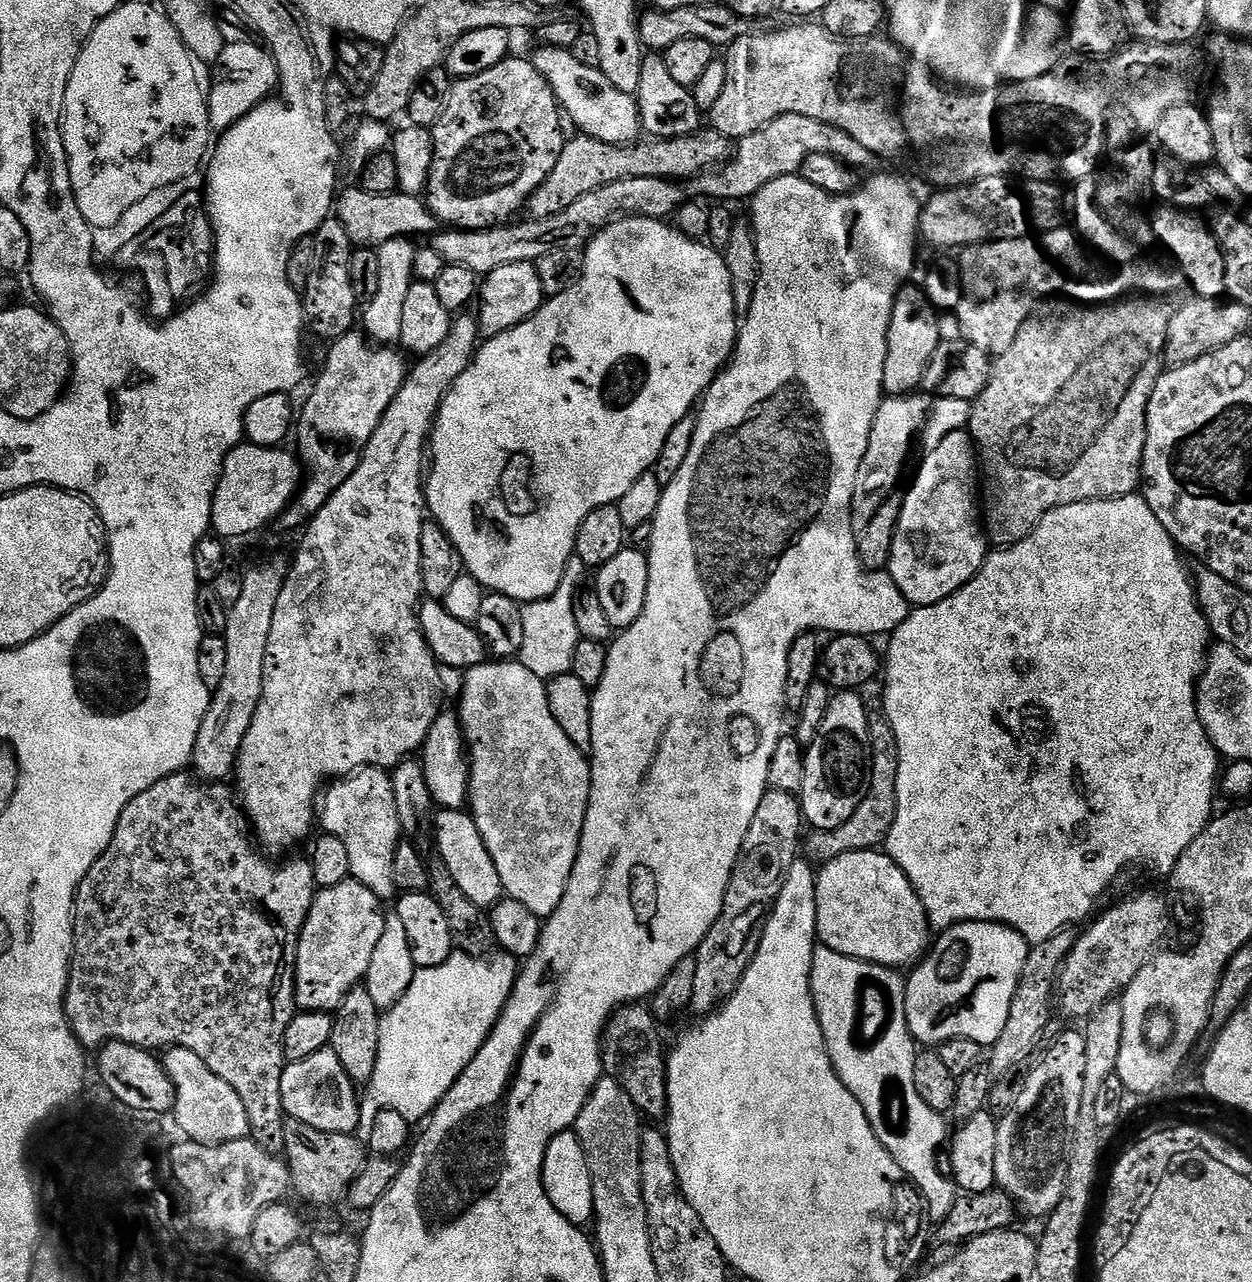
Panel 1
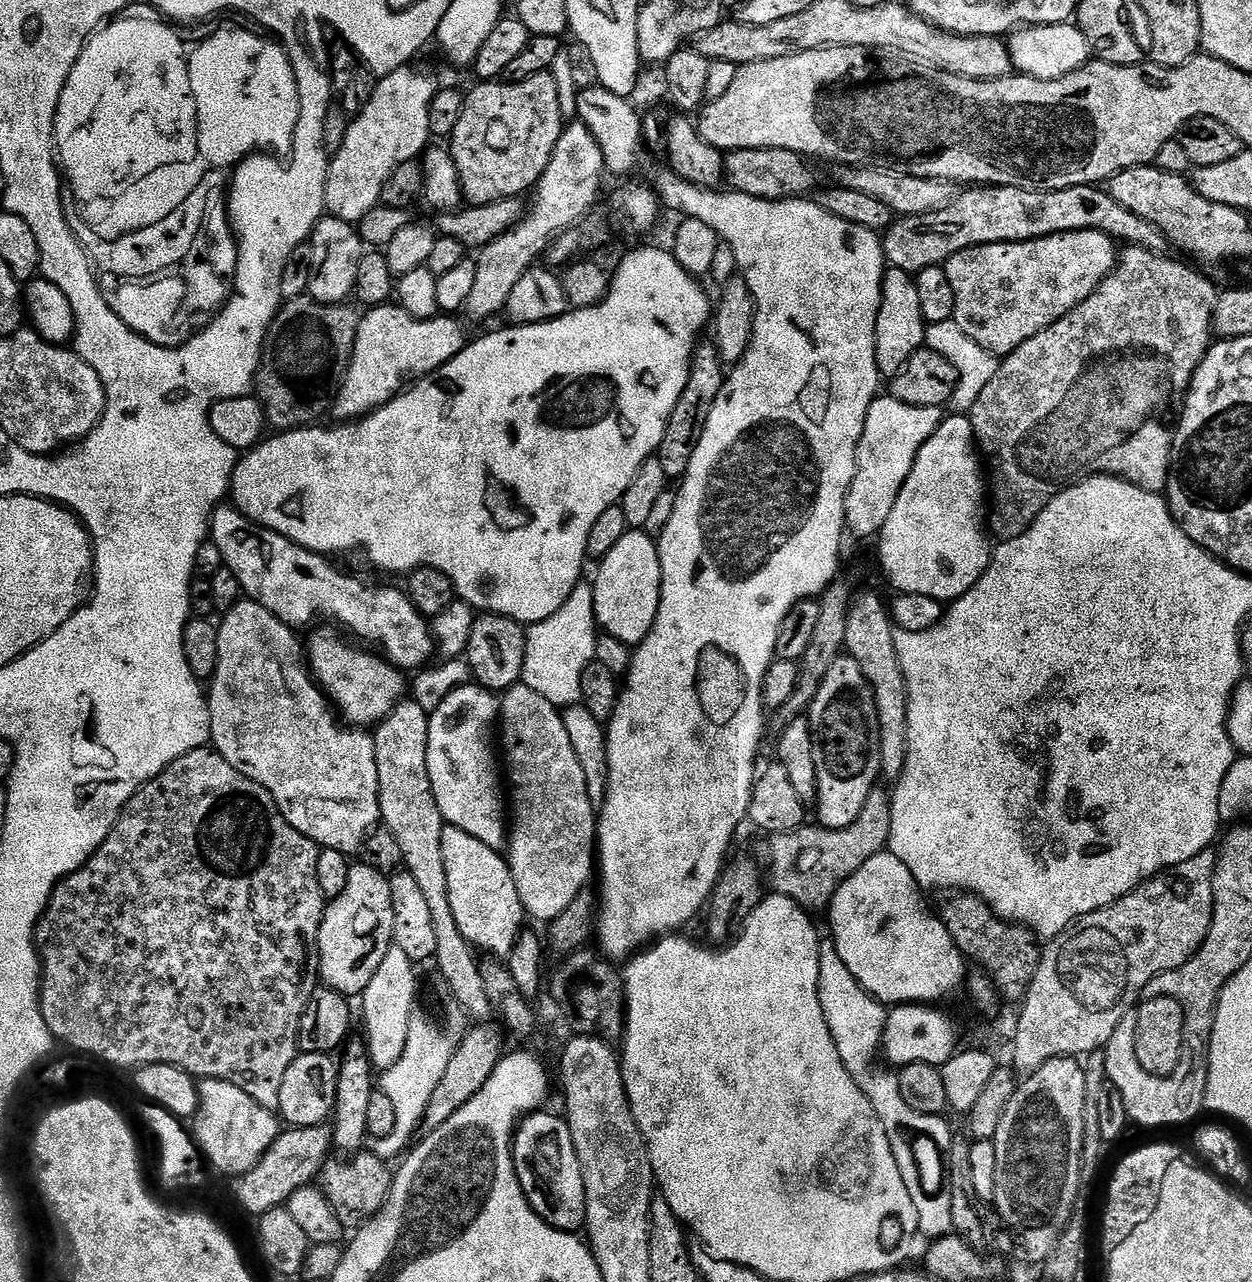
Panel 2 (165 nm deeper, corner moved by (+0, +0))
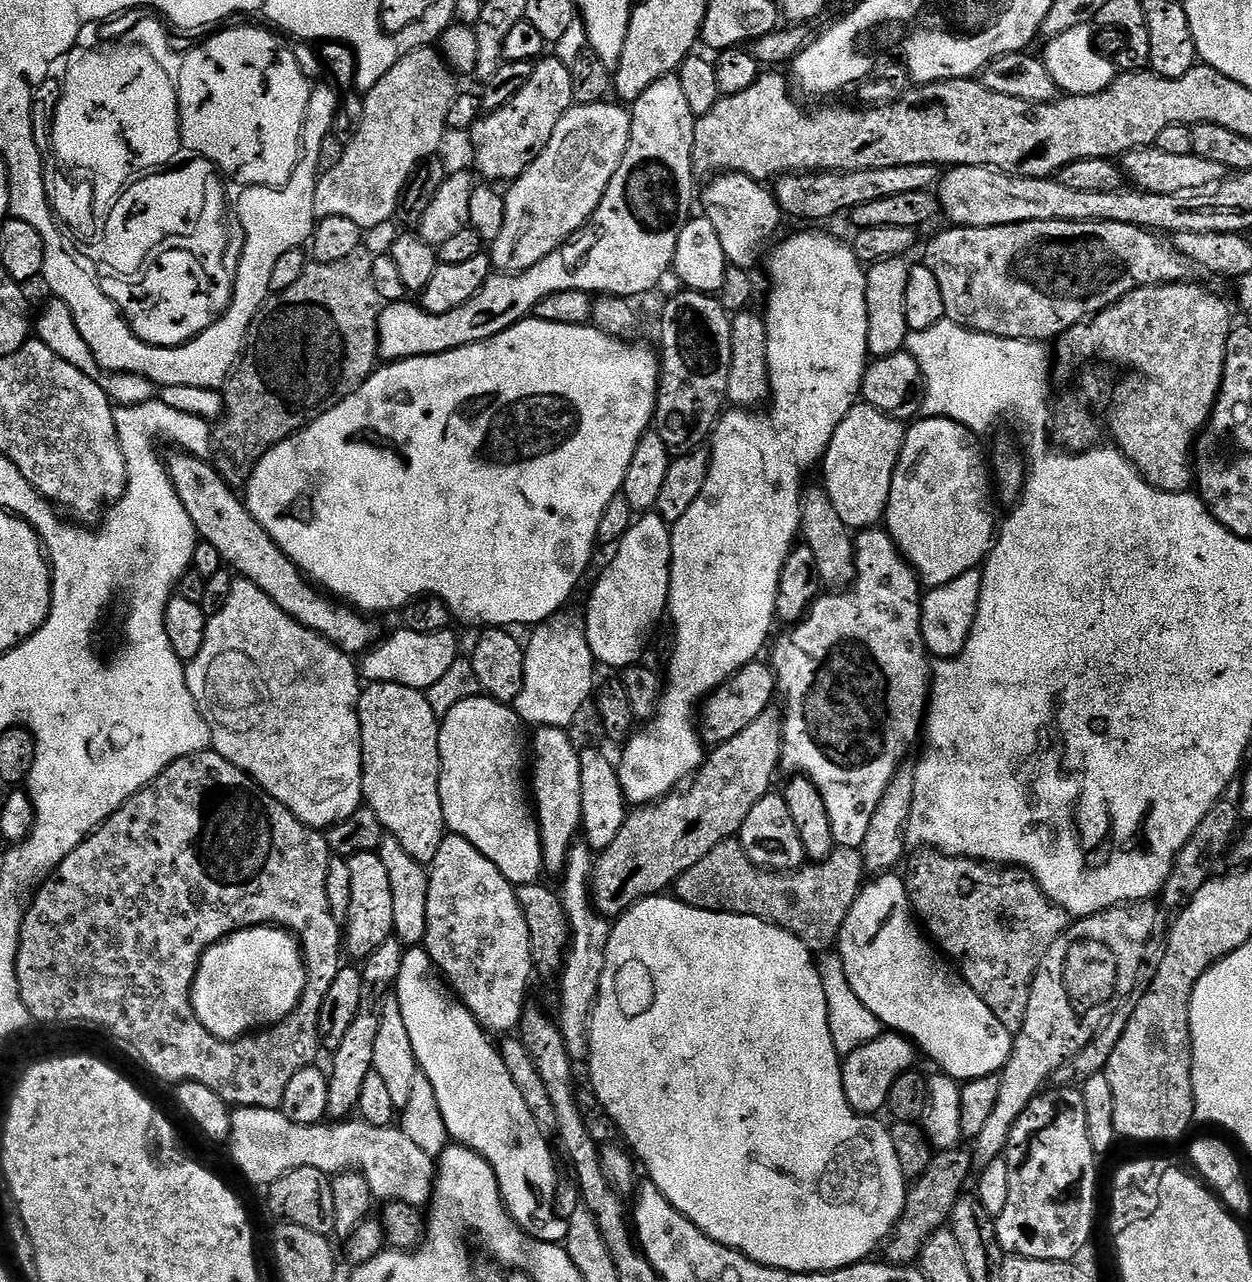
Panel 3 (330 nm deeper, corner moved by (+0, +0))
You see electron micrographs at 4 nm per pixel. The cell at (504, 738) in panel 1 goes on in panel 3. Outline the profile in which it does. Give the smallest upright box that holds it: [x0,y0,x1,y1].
[530,728,582,874]

